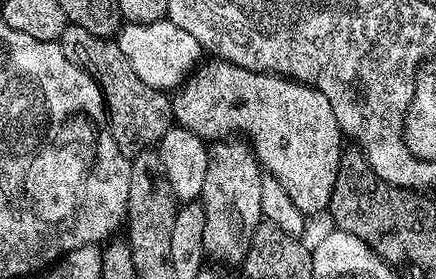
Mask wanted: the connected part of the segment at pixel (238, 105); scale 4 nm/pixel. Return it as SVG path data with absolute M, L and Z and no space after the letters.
M215 58L210 62L212 64L209 65L203 73L200 71L191 79L188 79L186 83L182 85L182 88L174 93L173 99L171 100L171 115L174 123L178 125L178 127L189 129L190 132L197 134L205 142L223 142L226 141L228 137L238 137L235 135L240 132L240 134L244 136L242 139L246 141L251 151L254 153L256 160L259 161L262 171L266 174L272 175L273 178L275 178L277 182L281 184L282 189L285 190L285 193L287 193L289 196L290 201L293 202L297 210L303 213L304 217L311 218L311 216L317 215L318 212L326 213L331 203L333 182L337 182L339 157L342 156L345 151L345 137L343 132L340 131L339 127L337 126L337 118L333 118L333 108L329 106L329 100L325 98L325 94L321 94L317 89L311 88L307 84L299 83L298 80L288 80L284 76L273 76L269 72L250 72L241 66L231 64L227 60Z

